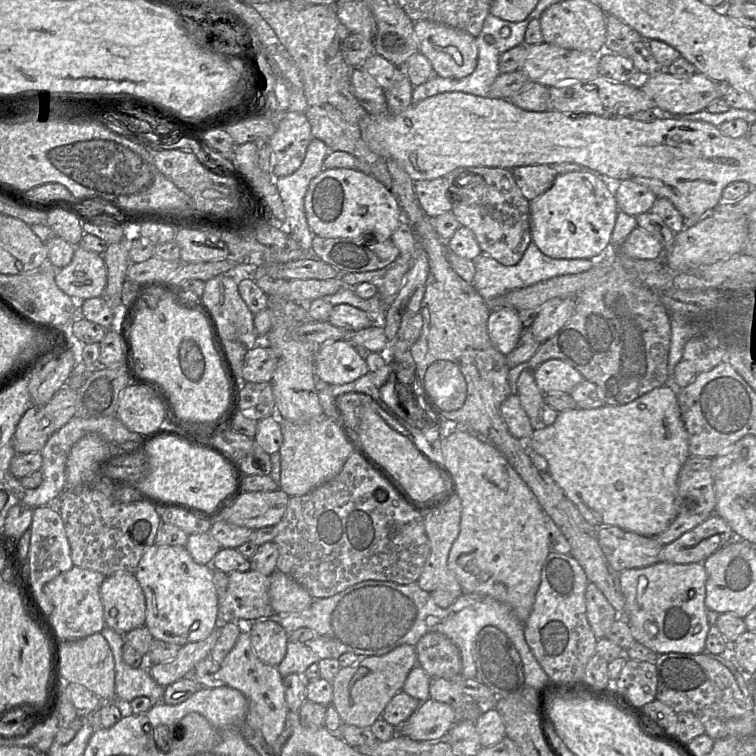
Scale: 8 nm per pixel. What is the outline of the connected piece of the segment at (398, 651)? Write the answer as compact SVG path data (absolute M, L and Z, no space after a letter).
M402 644L382 656L361 657L360 661L339 670L331 681L333 686L332 704L337 710L342 725L370 728L381 718L390 700L403 691L405 680L411 669L417 664L416 647Z

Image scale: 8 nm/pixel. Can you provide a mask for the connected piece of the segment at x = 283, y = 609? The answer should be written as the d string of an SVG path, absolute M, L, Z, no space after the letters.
M280 570L270 575L269 597L275 614L299 613L311 607L314 598Z

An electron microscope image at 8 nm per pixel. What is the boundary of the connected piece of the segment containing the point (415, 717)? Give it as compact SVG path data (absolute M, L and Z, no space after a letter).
M429 698L420 702L412 715L397 728L398 733L412 740L436 741L444 739L455 723L455 710L451 705Z

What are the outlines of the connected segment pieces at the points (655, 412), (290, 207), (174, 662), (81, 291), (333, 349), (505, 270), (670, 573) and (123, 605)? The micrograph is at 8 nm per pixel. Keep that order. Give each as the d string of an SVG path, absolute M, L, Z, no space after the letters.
M663 385L654 388L624 405L604 405L594 409L576 408L562 411L552 425L535 427L531 437L525 441L525 444L528 449L533 449L547 460L549 474L590 525L595 527L617 526L625 531L646 537L654 537L665 531L678 515L675 506L677 479L680 469L689 457L689 436L681 416L678 391L674 391L670 387Z
M314 138L308 145L300 167L292 174L274 178L274 184L283 203L289 233L309 254L316 236L310 229L304 210L304 197L310 182L323 169L323 161L331 152L321 140Z
M220 623L204 640L181 646L173 659L149 665L151 677L157 684L166 687L183 677L189 676L199 661L209 657L219 636Z
M81 245L75 246L71 262L57 270L55 282L72 299L100 297L106 286L106 267L102 256Z
M347 340L319 346L315 361L316 377L331 385L343 385L369 372L368 365Z
M531 241L521 260L514 266L504 266L491 256L482 253L474 260L475 275L473 286L485 302L507 294L510 291L522 289L553 277L578 274L589 270L596 260L590 259L555 259L546 256L536 244Z
M661 561L643 568L623 570L618 573L618 579L625 597L624 619L636 642L658 655L705 651L710 625L705 606L707 572L703 563Z
M115 572L100 586L105 625L121 634L145 626L146 602L134 573Z

